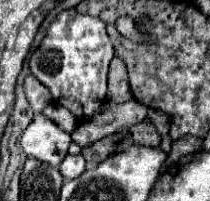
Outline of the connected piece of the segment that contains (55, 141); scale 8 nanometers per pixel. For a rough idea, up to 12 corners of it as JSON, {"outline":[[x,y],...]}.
{"outline":[[42,114],[20,138],[28,156],[50,166],[64,160],[70,134]]}

